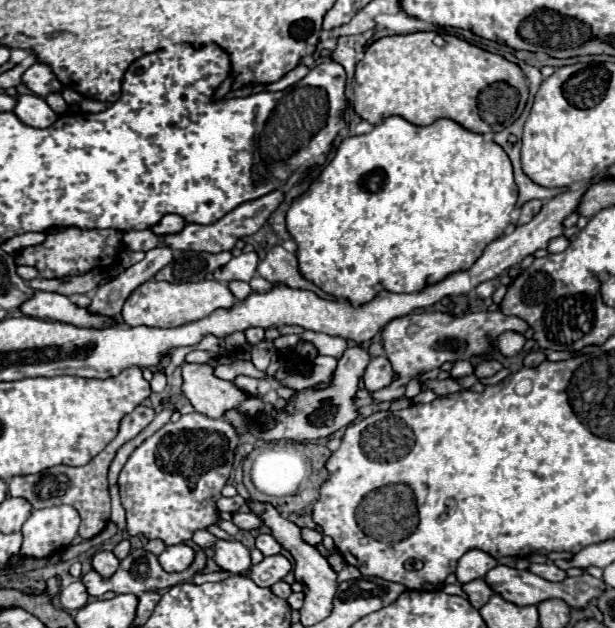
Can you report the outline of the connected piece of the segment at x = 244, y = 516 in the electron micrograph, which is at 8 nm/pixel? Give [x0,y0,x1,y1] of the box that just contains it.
[232,511,262,531]

